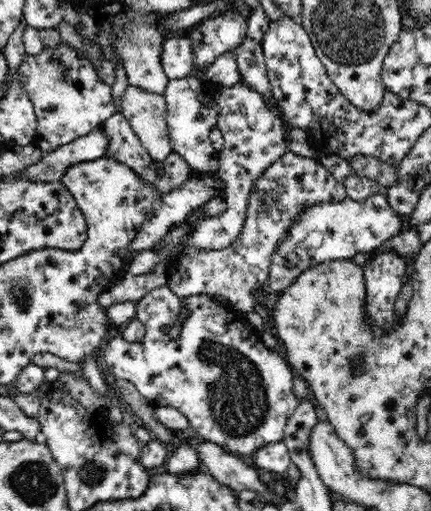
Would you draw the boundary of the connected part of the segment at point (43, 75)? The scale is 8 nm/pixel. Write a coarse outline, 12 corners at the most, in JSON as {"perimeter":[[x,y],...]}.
{"perimeter":[[64,43],[18,73],[46,155],[118,113],[112,87]]}

